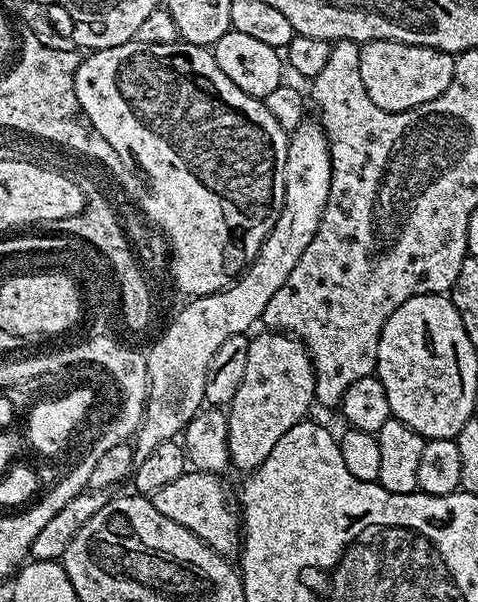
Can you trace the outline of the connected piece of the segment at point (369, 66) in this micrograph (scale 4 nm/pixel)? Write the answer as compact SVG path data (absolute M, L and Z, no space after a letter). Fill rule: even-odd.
M366 41L361 45L359 55L359 76L363 78L363 87L367 87L367 95L383 111L407 111L411 107L419 107L423 103L431 103L443 91L447 91L447 83L451 83L455 71L454 54L444 53L431 47L419 47L407 43L395 43L394 41Z

